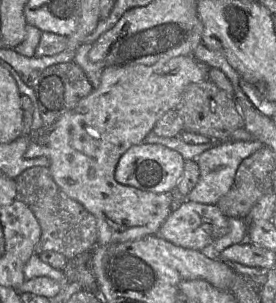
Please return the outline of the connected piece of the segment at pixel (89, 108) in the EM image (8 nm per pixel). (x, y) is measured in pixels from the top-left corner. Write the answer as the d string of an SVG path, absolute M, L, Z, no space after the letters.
M183 55L162 59L153 65L133 65L126 67L108 66L103 69L101 75L100 86L86 97L82 98L74 108L64 113L53 125L43 126L37 131L31 131L31 138L34 139L29 143L24 157L26 159L33 159L41 156L48 157L50 160L49 171L59 186L59 188L70 198L76 200L85 207L91 214L96 217L98 228L98 245L108 245L119 242L127 242L141 239L148 235L156 235L162 224L173 211L172 200L174 192L154 193L140 190L133 186L127 186L118 183L114 178L115 168L118 164L120 157L132 146L141 144L145 137L153 130L156 122L170 109L175 109L181 99L184 89L192 83L200 82L207 79L209 66L203 62L198 61L193 55Z

